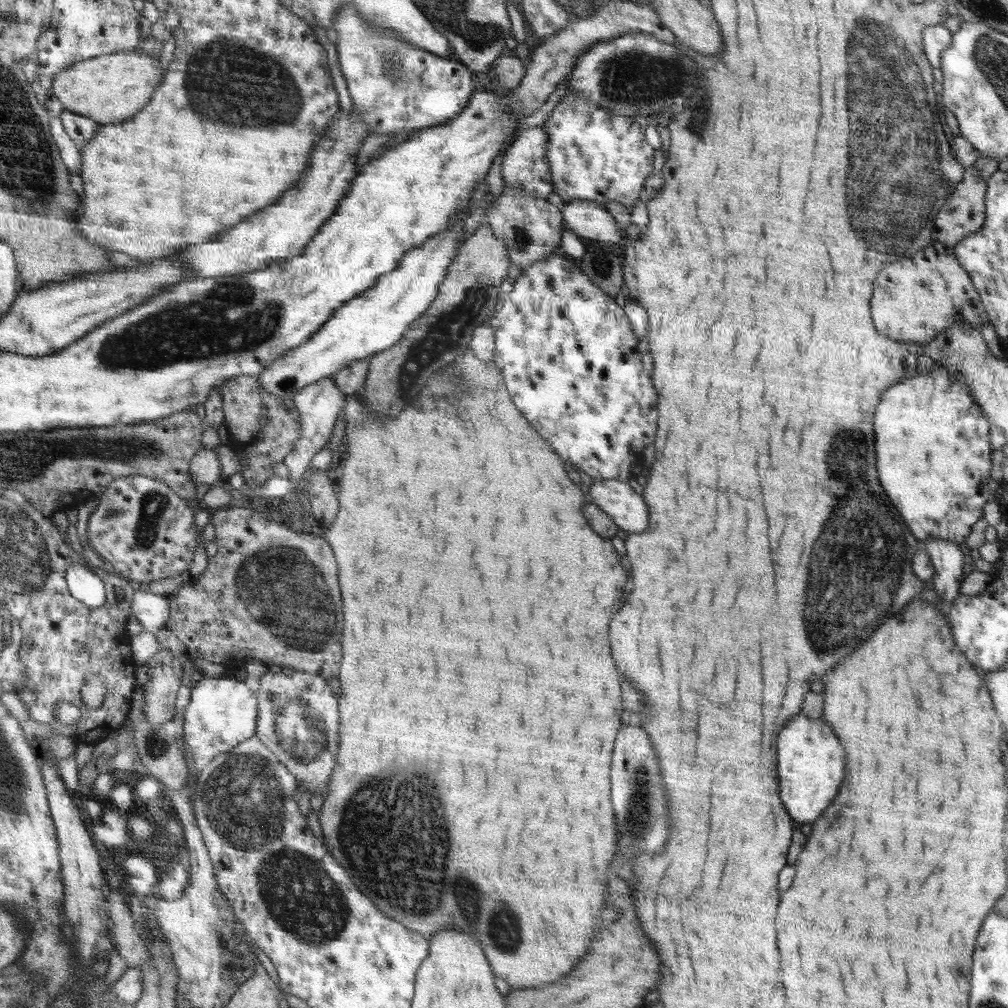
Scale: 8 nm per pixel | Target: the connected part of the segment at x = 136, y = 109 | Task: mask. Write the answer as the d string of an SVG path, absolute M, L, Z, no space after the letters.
M126 50L94 57L62 71L55 78L52 95L74 113L97 119L102 125L118 125L134 118L152 100L167 70L160 71L158 57L144 51Z

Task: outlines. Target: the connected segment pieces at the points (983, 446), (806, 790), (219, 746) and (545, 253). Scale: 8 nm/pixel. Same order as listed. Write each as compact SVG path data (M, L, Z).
M934 364L929 372L918 373L912 378L900 381L894 388L890 386L890 390L886 390L886 398L882 398L882 406L878 406L878 470L882 470L882 486L890 490L890 498L894 498L894 506L902 510L902 518L906 518L906 524L910 526L910 530L914 530L914 536L918 538L920 544L931 538L962 542L970 534L972 526L982 518L982 508L990 498L986 484L990 482L990 468L992 468L992 446L988 442L990 422L988 416L982 414L980 405L970 396L968 389L956 373L949 371L943 365Z
M798 716L778 738L778 770L782 770L782 802L794 820L810 824L838 794L844 778L844 750L824 720Z
M234 677L204 678L191 690L181 731L184 745L180 744L179 749L184 757L194 758L199 765L214 760L218 754L228 752L255 736L258 713L257 696L248 690L244 681L238 682Z
M505 186L501 195L486 210L485 223L493 230L498 240L502 240L511 266L518 266L522 272L533 262L550 257L560 244L562 215L556 206L546 202L544 197L524 189Z

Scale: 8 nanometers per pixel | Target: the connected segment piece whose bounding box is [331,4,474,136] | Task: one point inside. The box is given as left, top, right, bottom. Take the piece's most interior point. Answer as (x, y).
(396, 87)

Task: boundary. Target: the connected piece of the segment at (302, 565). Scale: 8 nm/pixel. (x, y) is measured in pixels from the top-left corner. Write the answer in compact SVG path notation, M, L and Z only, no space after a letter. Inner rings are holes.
M241 505L216 510L211 523L215 526L217 554L207 558L204 573L195 579L196 588L185 585L178 594L166 597L170 604L167 629L185 644L192 658L244 666L254 656L265 666L289 667L326 680L337 678L342 660L342 602L329 542L311 532L292 532L285 524L262 522L262 513Z

